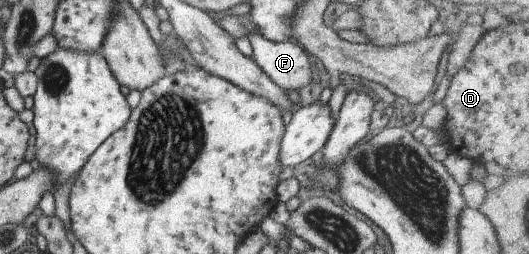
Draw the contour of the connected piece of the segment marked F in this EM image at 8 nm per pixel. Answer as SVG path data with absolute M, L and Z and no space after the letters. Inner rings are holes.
M250 33L247 39L253 51L252 62L274 85L298 92L310 82L308 58L298 44L269 41L259 33Z

